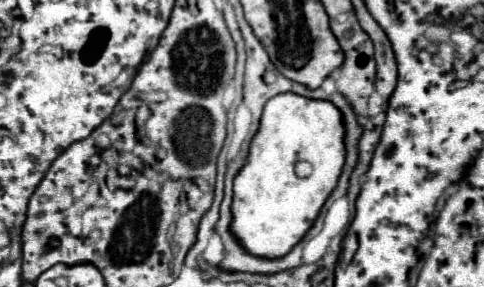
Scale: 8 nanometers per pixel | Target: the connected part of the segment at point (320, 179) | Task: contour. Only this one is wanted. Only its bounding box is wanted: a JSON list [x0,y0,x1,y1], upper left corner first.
[234,93,346,257]

